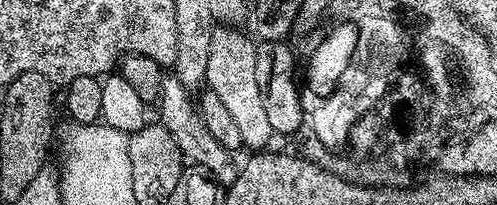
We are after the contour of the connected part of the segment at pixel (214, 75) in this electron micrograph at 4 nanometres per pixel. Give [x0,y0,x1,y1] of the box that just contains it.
[205,26,275,150]

